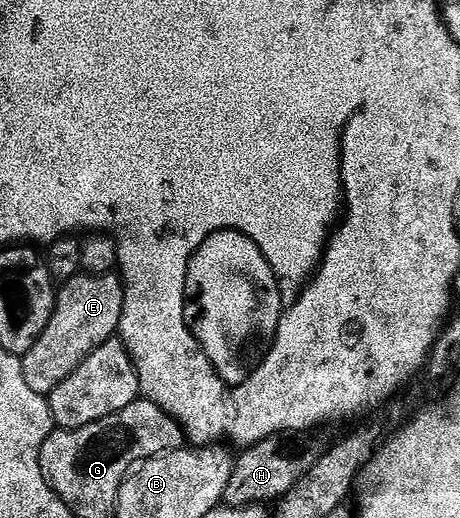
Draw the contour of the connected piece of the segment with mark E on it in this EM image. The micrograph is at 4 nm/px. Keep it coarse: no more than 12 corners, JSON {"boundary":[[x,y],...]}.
{"boundary":[[80,274],[58,289],[29,390],[50,396],[120,331],[123,281]]}

